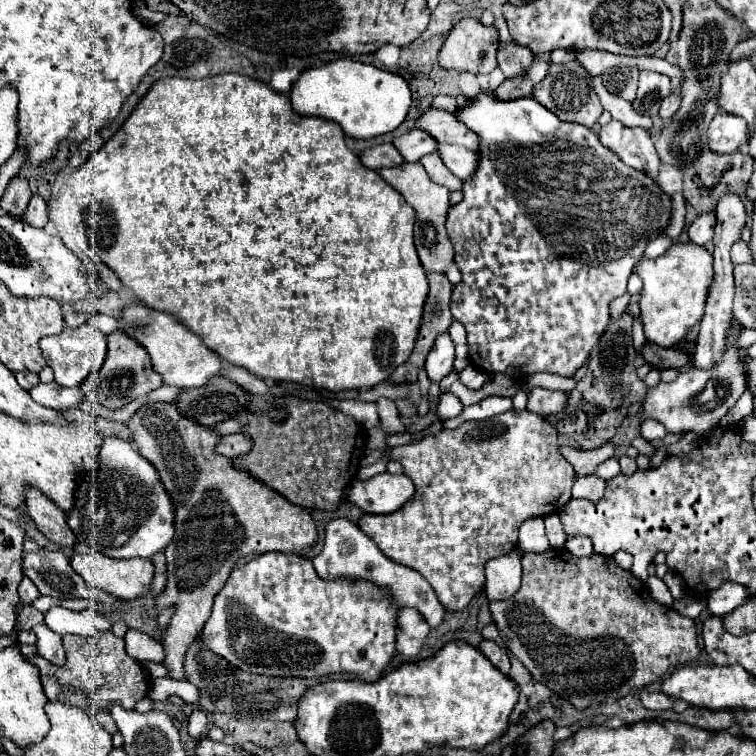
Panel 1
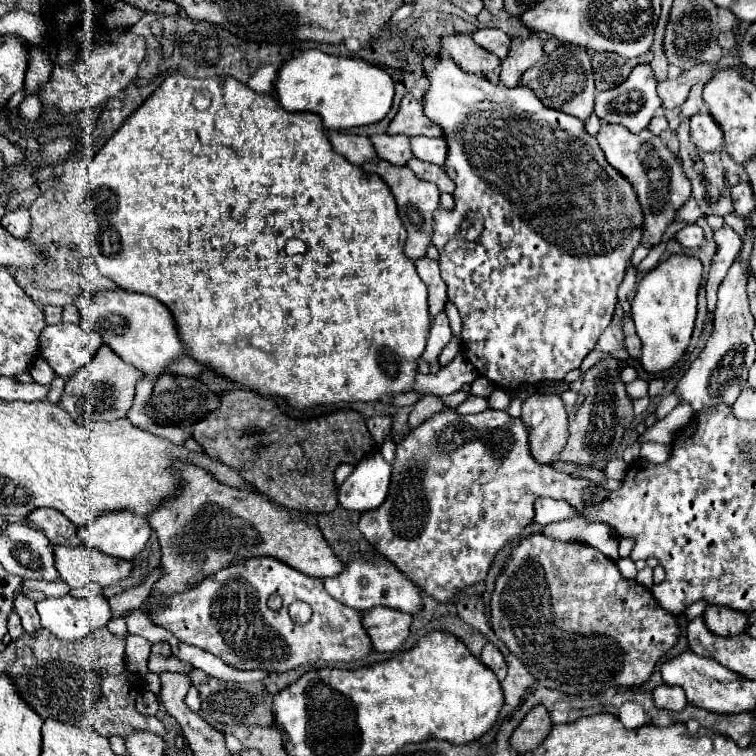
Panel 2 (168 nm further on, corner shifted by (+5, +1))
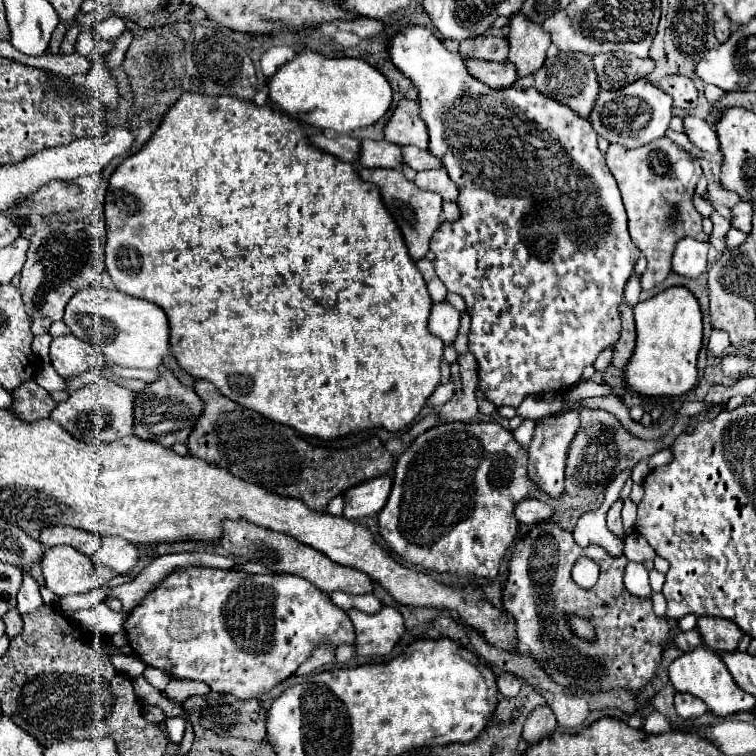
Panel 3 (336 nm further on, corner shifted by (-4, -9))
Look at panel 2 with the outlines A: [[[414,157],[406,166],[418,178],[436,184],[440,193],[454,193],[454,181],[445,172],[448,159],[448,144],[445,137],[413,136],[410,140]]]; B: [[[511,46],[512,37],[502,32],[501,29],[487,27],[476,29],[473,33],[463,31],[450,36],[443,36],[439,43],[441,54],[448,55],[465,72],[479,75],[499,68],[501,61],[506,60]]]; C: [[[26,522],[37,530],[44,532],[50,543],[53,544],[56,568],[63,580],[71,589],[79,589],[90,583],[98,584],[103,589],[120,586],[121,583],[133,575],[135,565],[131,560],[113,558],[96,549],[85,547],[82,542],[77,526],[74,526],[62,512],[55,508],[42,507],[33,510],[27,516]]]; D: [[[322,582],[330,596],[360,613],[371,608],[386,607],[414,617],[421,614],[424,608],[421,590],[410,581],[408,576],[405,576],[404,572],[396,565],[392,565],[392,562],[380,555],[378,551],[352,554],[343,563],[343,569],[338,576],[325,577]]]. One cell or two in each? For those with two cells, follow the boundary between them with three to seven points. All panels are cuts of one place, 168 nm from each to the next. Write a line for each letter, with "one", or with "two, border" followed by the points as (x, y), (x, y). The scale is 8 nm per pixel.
A: two, border (414, 157), (429, 161), (444, 167)
B: two, border (472, 33), (471, 36), (479, 45), (501, 60)
C: two, border (83, 544), (75, 546), (53, 545)
D: one

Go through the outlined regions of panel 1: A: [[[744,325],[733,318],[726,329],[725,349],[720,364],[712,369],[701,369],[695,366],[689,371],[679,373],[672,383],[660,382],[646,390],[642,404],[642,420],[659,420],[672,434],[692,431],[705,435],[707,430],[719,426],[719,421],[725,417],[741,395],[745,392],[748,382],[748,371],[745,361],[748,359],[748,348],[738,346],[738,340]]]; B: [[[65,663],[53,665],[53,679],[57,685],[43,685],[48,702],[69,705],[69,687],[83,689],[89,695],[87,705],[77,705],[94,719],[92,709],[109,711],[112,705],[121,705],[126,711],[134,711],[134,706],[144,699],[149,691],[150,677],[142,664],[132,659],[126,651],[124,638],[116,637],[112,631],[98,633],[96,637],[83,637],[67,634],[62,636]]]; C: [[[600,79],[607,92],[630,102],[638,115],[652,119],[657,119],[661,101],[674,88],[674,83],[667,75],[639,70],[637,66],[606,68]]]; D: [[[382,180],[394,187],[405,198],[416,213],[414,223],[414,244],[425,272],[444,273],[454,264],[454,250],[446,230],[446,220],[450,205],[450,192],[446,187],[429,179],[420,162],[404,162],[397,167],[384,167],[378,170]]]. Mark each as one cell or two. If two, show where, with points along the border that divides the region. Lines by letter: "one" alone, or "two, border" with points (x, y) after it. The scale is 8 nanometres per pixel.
A: one
B: one
C: two, border (640, 70), (637, 76), (634, 99), (630, 102)
D: one

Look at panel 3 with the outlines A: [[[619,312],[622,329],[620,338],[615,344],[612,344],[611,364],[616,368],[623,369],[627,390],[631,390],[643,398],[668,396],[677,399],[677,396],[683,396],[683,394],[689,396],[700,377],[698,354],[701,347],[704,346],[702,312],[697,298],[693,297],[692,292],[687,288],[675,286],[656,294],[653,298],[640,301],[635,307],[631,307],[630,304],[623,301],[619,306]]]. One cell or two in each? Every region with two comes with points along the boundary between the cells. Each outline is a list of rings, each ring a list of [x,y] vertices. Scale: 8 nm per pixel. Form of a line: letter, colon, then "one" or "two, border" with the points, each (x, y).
A: two, border (634, 307), (633, 321), (636, 337), (634, 348), (624, 368)

